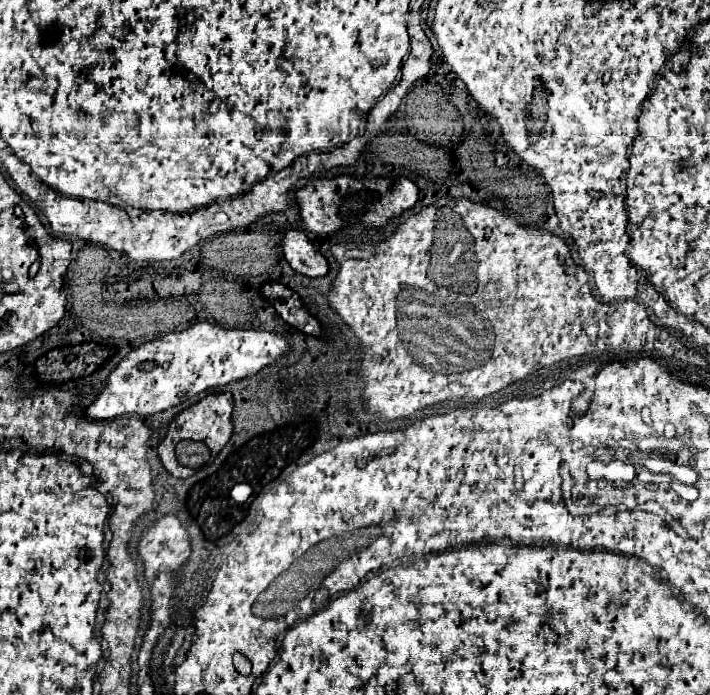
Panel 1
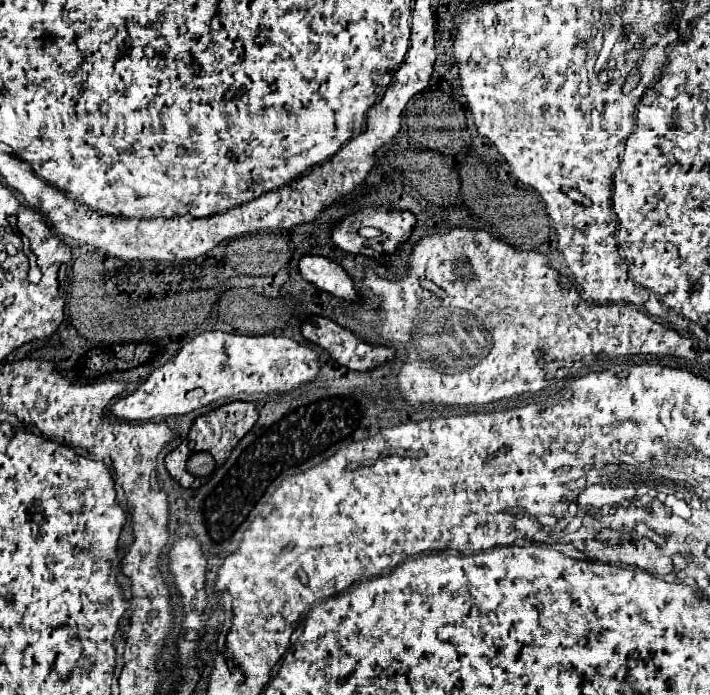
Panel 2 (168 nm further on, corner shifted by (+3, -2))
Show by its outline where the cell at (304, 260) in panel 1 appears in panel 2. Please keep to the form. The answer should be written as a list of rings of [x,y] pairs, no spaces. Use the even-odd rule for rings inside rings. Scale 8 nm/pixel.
[[[304,254],[298,262],[298,270],[306,282],[314,284],[320,290],[330,292],[348,302],[358,300],[358,292],[350,280],[350,276],[334,260],[324,258],[324,256]]]

